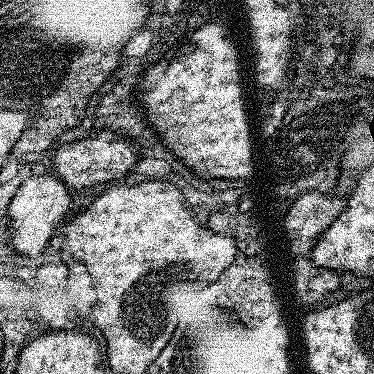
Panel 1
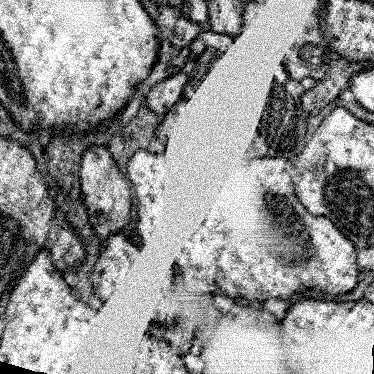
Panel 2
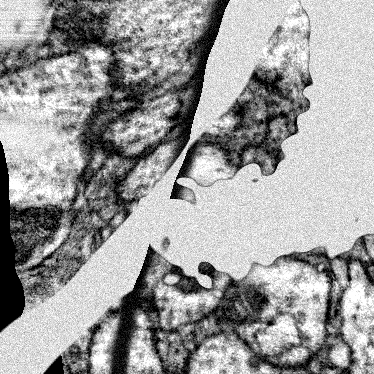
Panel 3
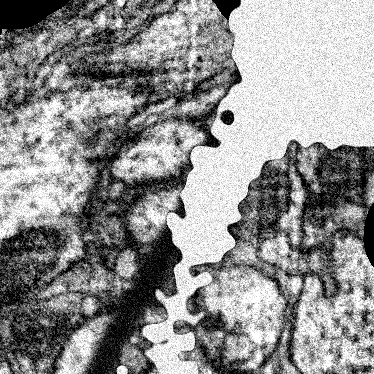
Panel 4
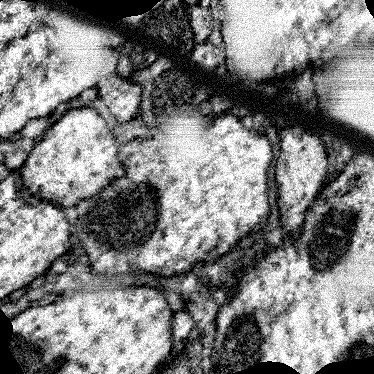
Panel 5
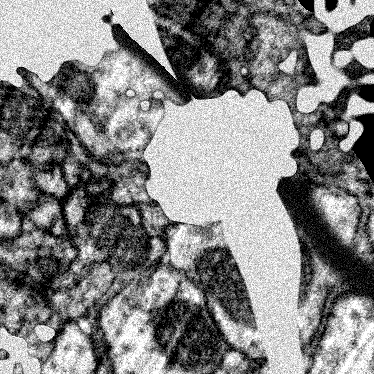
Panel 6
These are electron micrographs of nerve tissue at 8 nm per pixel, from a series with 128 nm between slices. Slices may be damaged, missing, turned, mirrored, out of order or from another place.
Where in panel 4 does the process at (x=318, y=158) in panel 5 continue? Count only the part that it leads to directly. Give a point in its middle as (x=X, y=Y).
(x=156, y=155)

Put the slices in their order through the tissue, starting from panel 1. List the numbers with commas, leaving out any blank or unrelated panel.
1, 6, 2, 3, 4, 5

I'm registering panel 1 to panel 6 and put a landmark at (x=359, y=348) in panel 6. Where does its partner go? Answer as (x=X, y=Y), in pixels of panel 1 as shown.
(x=71, y=370)

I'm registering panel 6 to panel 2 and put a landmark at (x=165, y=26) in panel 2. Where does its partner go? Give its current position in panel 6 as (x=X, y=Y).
(x=65, y=141)

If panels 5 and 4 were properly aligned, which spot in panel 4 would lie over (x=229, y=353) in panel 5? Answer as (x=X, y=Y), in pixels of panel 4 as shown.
(x=50, y=253)

